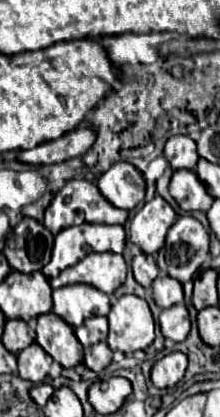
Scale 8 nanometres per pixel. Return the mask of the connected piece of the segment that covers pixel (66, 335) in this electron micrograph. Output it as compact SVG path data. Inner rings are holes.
M53 312L37 318L35 342L63 368L73 368L83 362L83 346L73 328Z

